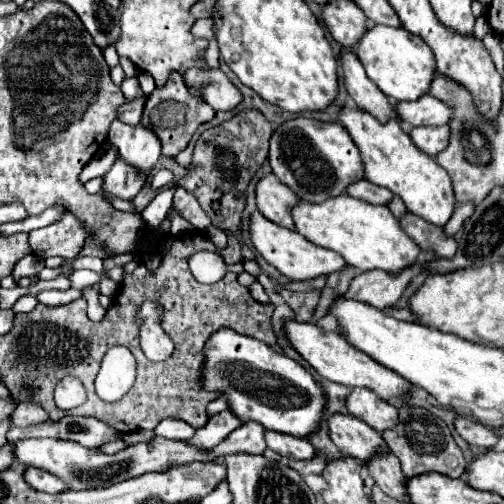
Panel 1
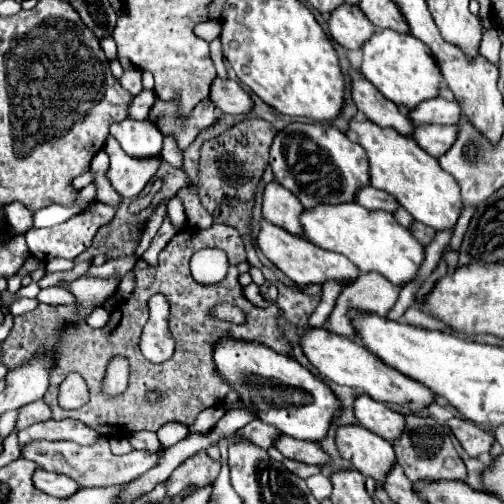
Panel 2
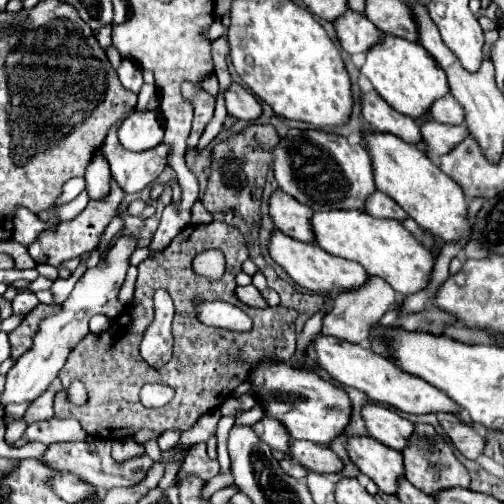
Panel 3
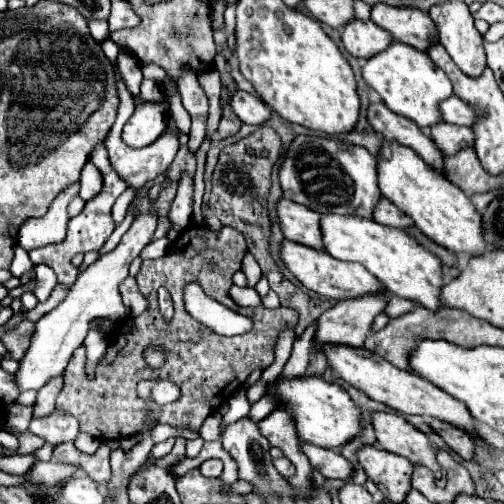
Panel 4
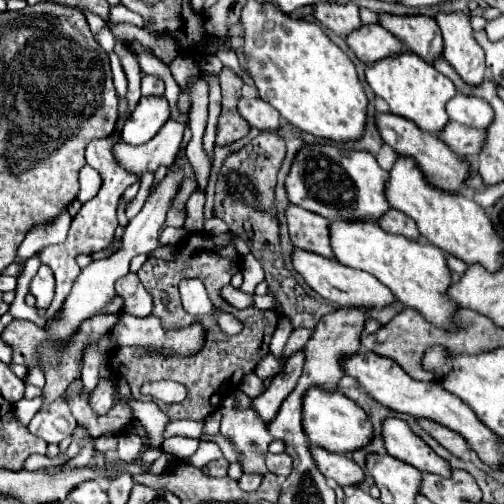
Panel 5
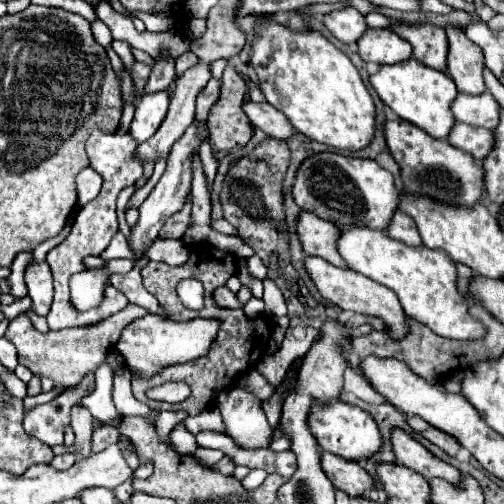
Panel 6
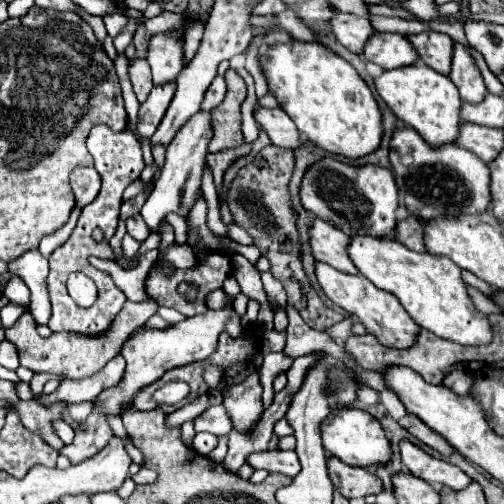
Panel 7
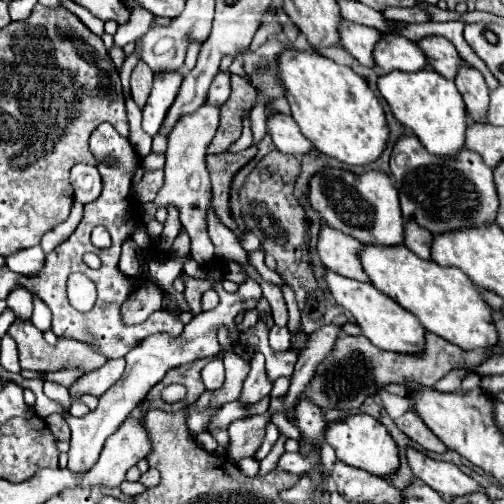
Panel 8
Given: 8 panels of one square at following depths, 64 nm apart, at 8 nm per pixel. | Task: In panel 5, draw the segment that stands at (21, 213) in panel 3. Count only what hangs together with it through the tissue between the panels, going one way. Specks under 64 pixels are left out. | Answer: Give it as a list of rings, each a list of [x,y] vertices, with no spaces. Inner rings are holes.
[[[60,212],[56,218],[32,226],[26,232],[24,242],[18,248],[16,260],[18,262],[24,262],[24,260],[32,258],[36,252],[40,252],[42,248],[46,248],[50,244],[64,242],[66,240],[66,234],[68,234],[68,228],[70,228],[70,222],[72,222],[70,214],[68,212]]]

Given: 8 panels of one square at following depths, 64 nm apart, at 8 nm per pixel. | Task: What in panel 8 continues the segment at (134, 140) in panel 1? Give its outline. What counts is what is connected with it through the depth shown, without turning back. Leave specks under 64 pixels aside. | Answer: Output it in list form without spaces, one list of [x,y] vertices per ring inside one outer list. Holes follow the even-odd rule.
[[[168,72],[168,74],[160,74],[154,78],[152,94],[150,94],[146,106],[142,108],[142,116],[144,116],[142,128],[146,134],[150,134],[150,136],[158,134],[162,120],[180,90],[180,84],[182,84],[180,72]]]

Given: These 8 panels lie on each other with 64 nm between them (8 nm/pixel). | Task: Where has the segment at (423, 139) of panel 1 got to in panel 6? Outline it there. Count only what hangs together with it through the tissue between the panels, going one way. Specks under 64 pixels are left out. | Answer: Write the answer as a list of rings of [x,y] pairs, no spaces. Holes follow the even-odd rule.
[[[456,122],[452,126],[452,132],[448,134],[448,142],[454,148],[462,150],[462,152],[466,150],[476,160],[484,160],[486,154],[494,146],[494,136],[492,136],[492,130],[476,128],[476,126],[468,126],[468,124]]]

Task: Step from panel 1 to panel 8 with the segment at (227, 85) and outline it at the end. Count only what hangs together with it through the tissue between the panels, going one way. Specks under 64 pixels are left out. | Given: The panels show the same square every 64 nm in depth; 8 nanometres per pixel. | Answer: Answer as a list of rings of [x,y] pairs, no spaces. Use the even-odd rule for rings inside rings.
[[[274,112],[266,118],[266,126],[268,126],[268,134],[272,136],[272,142],[276,144],[276,148],[280,152],[302,156],[312,150],[312,142],[308,142],[302,136],[302,132],[300,132],[298,124],[292,120],[292,116]]]

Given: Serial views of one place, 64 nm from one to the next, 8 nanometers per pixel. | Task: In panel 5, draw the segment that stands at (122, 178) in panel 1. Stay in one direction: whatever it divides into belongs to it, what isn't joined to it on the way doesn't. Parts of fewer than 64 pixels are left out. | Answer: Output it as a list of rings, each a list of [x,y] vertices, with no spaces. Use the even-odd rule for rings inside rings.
[[[168,120],[156,136],[146,144],[130,146],[122,140],[116,140],[114,142],[116,162],[122,168],[128,168],[128,172],[136,172],[138,178],[142,178],[146,172],[154,174],[160,166],[170,168],[180,150],[182,132],[184,132],[182,124]]]

